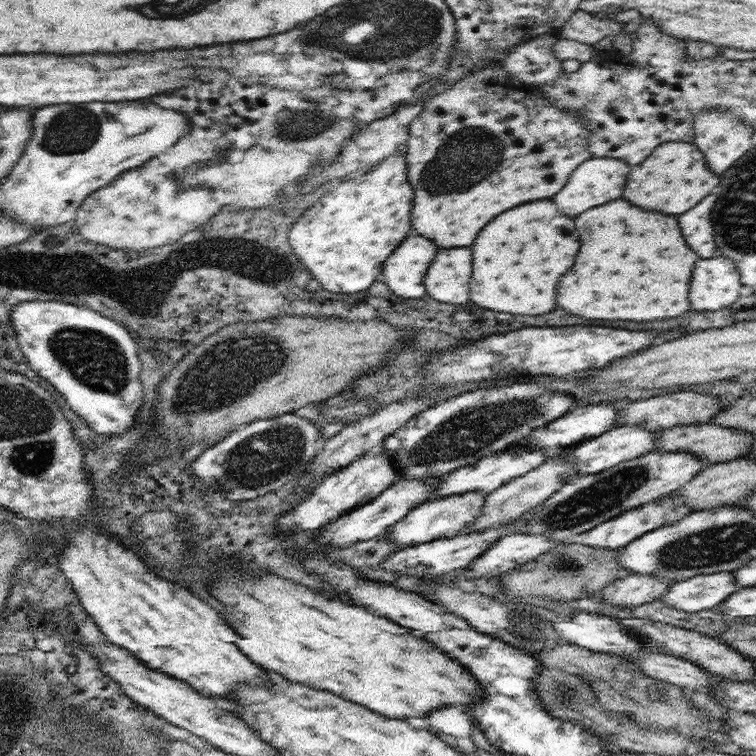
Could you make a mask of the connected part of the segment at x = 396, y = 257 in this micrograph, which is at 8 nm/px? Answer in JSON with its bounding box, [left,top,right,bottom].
[383,230,438,298]

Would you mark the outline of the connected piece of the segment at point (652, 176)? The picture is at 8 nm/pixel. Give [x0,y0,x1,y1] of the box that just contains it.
[624,142,720,214]

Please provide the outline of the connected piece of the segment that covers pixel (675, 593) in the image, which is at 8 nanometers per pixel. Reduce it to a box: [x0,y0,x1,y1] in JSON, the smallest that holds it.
[658,573,737,613]

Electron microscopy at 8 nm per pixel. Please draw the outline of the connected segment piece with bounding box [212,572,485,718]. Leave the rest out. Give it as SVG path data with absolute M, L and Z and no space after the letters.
M242 572L242 576L226 574L226 580L214 584L212 594L226 608L226 614L232 616L228 624L236 636L226 636L226 640L234 642L248 659L262 669L273 670L292 682L302 682L316 690L327 690L390 718L426 718L432 710L442 706L469 706L485 696L482 685L472 678L472 674L468 674L464 666L460 666L460 662L448 658L448 654L422 636L414 636L412 630L404 630L402 626L388 622L388 618L378 618L366 608L350 606L342 600L328 600L328 595L323 592L318 594L317 590L314 592L298 586L277 574L270 572L254 576L250 572L250 578L246 574L248 572Z

